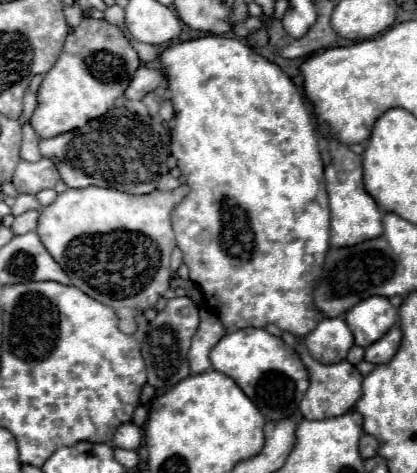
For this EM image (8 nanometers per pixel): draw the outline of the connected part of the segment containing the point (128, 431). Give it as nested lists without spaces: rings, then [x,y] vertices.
[[[122,424],[114,438],[112,438],[112,446],[114,448],[128,448],[128,450],[136,450],[140,446],[140,440],[142,440],[142,430],[136,428],[134,424]]]

